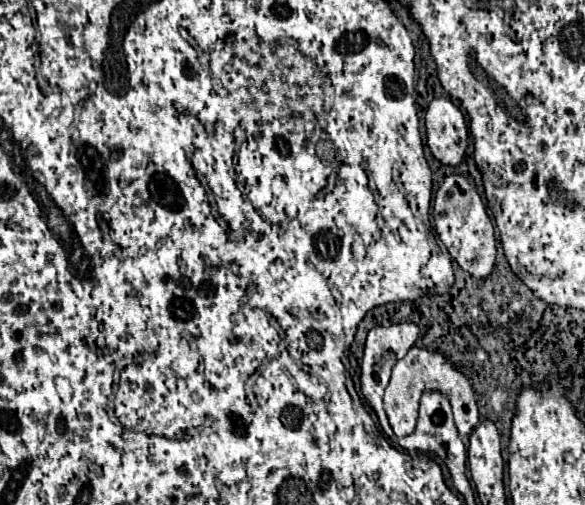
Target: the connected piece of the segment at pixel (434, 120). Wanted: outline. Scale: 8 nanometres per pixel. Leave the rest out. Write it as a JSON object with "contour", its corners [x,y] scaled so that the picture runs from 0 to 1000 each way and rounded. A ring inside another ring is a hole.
{"contour":[[[742,194],[728,222],[728,281],[756,325],[786,325],[800,289],[793,226],[769,194]]]}

